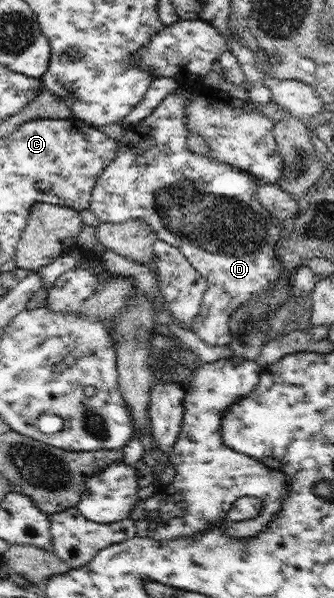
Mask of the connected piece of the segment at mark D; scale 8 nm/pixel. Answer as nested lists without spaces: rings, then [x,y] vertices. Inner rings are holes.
[[[180,83],[147,118],[126,127],[117,139],[118,148],[114,160],[104,169],[95,184],[89,209],[101,222],[145,220],[159,240],[181,251],[197,273],[207,281],[201,311],[189,328],[205,343],[222,346],[231,341],[228,322],[233,313],[261,292],[269,293],[281,279],[283,264],[277,256],[277,240],[286,234],[288,223],[275,219],[256,200],[254,193],[258,182],[254,175],[217,161],[211,155],[199,155],[188,150],[186,139],[190,130],[186,126],[186,103],[191,94],[187,84]]]

